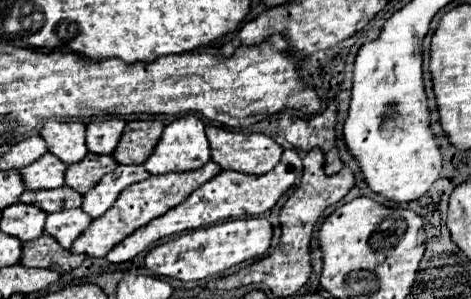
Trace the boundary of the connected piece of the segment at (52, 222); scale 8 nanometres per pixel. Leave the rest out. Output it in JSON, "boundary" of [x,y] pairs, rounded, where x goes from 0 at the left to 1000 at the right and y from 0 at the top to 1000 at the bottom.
{"boundary":[[[134,702],[121,716],[104,716],[96,742],[96,776],[113,789],[138,836],[151,829],[155,803],[193,749],[193,729],[172,702]]]}

